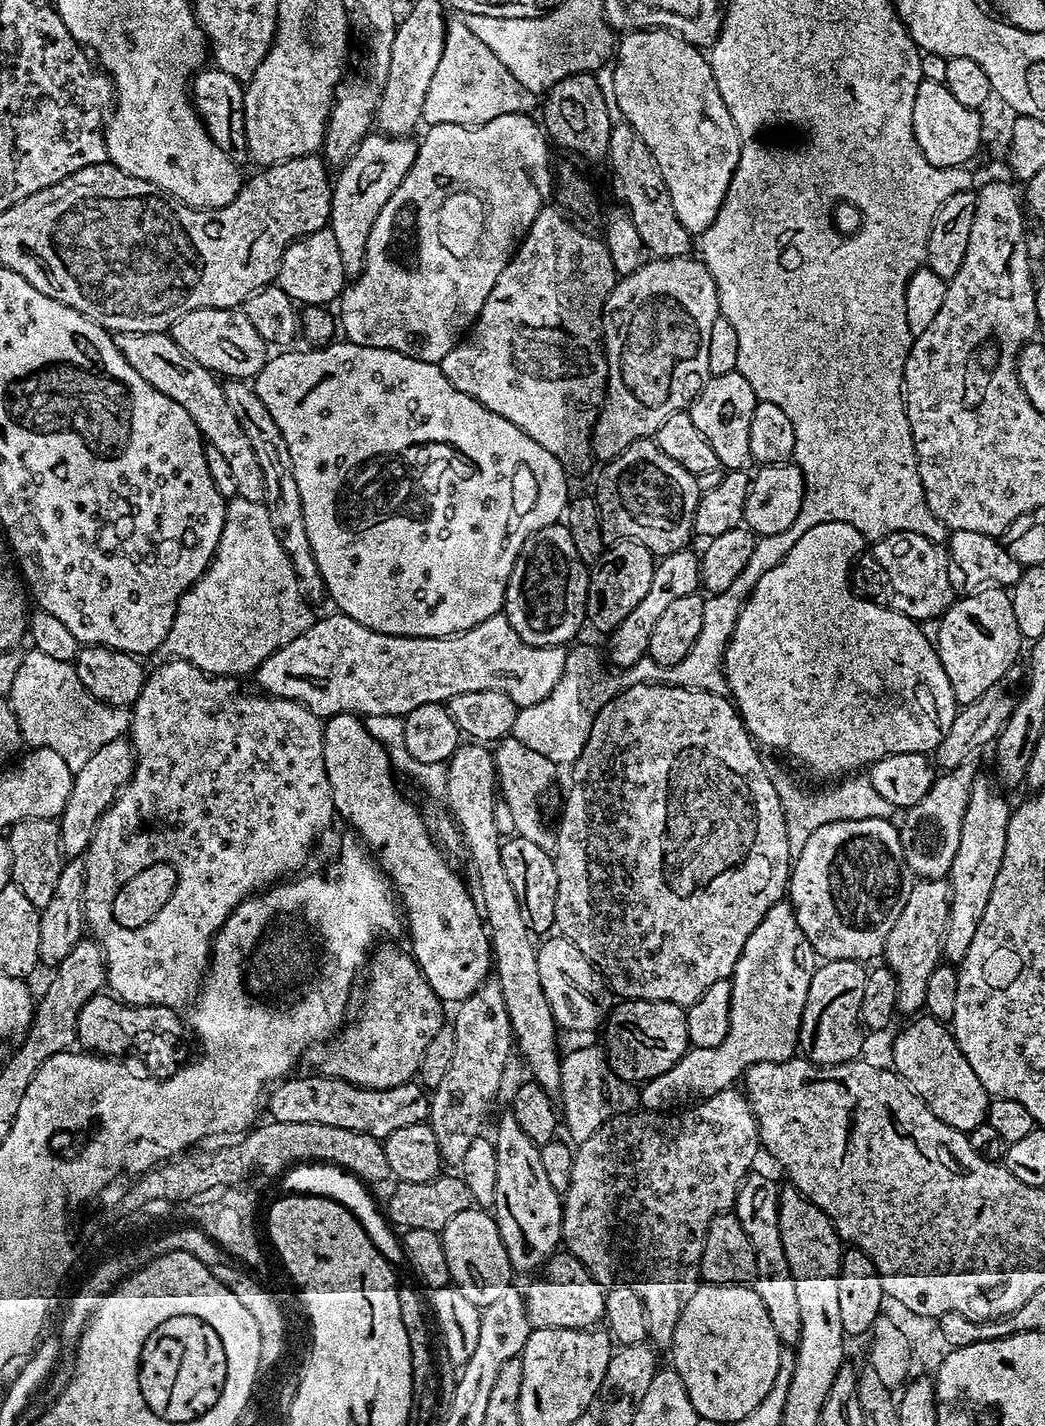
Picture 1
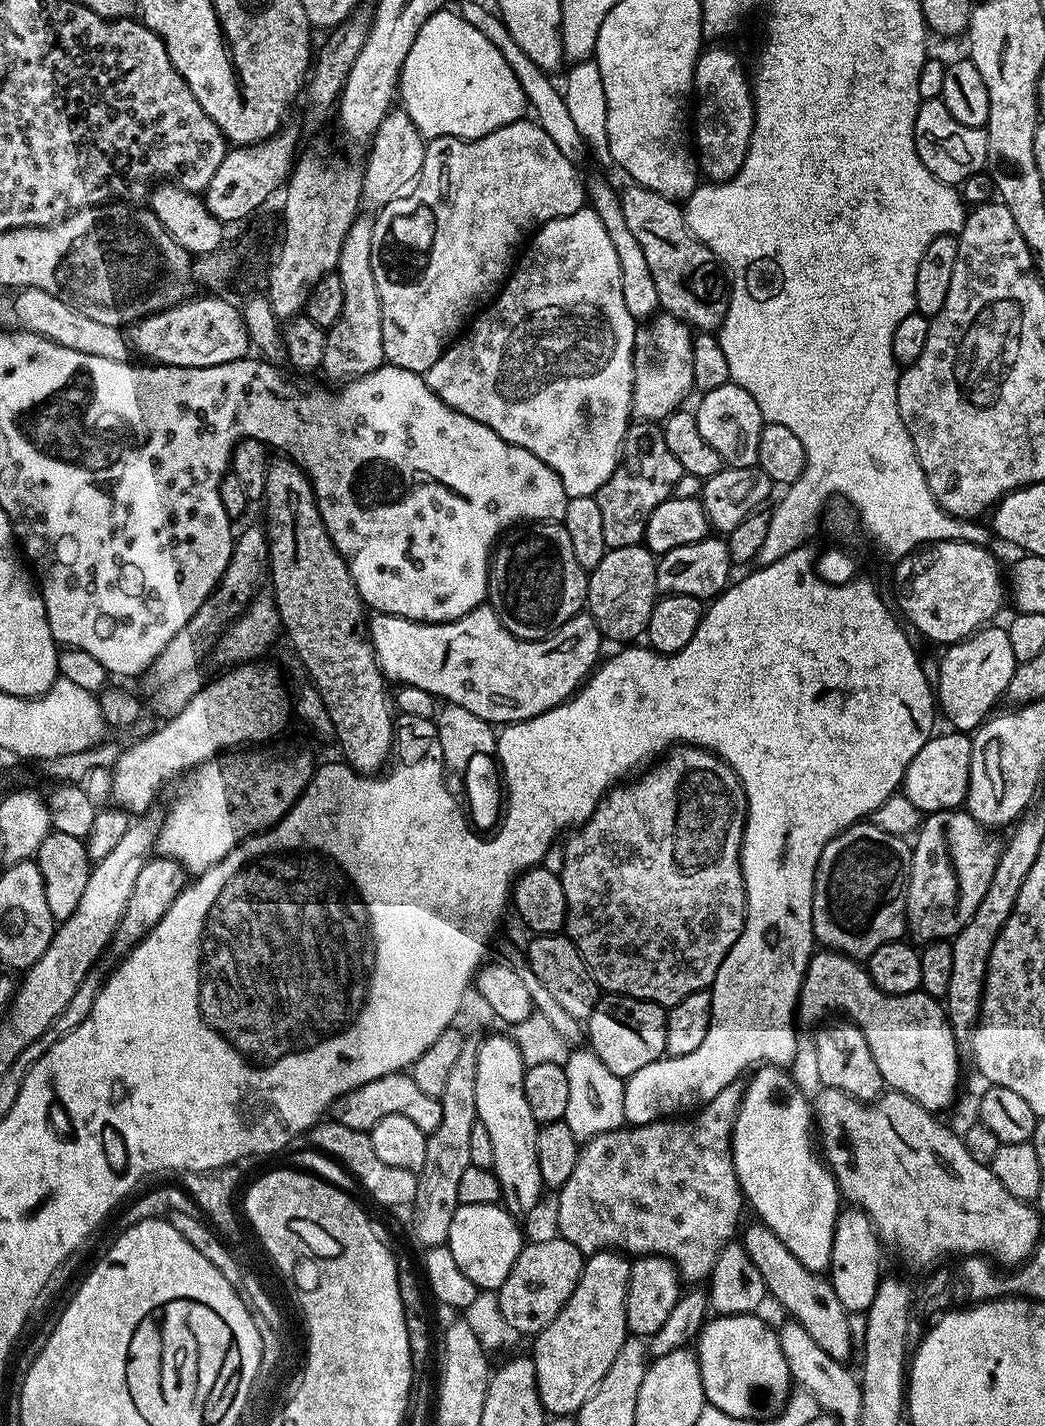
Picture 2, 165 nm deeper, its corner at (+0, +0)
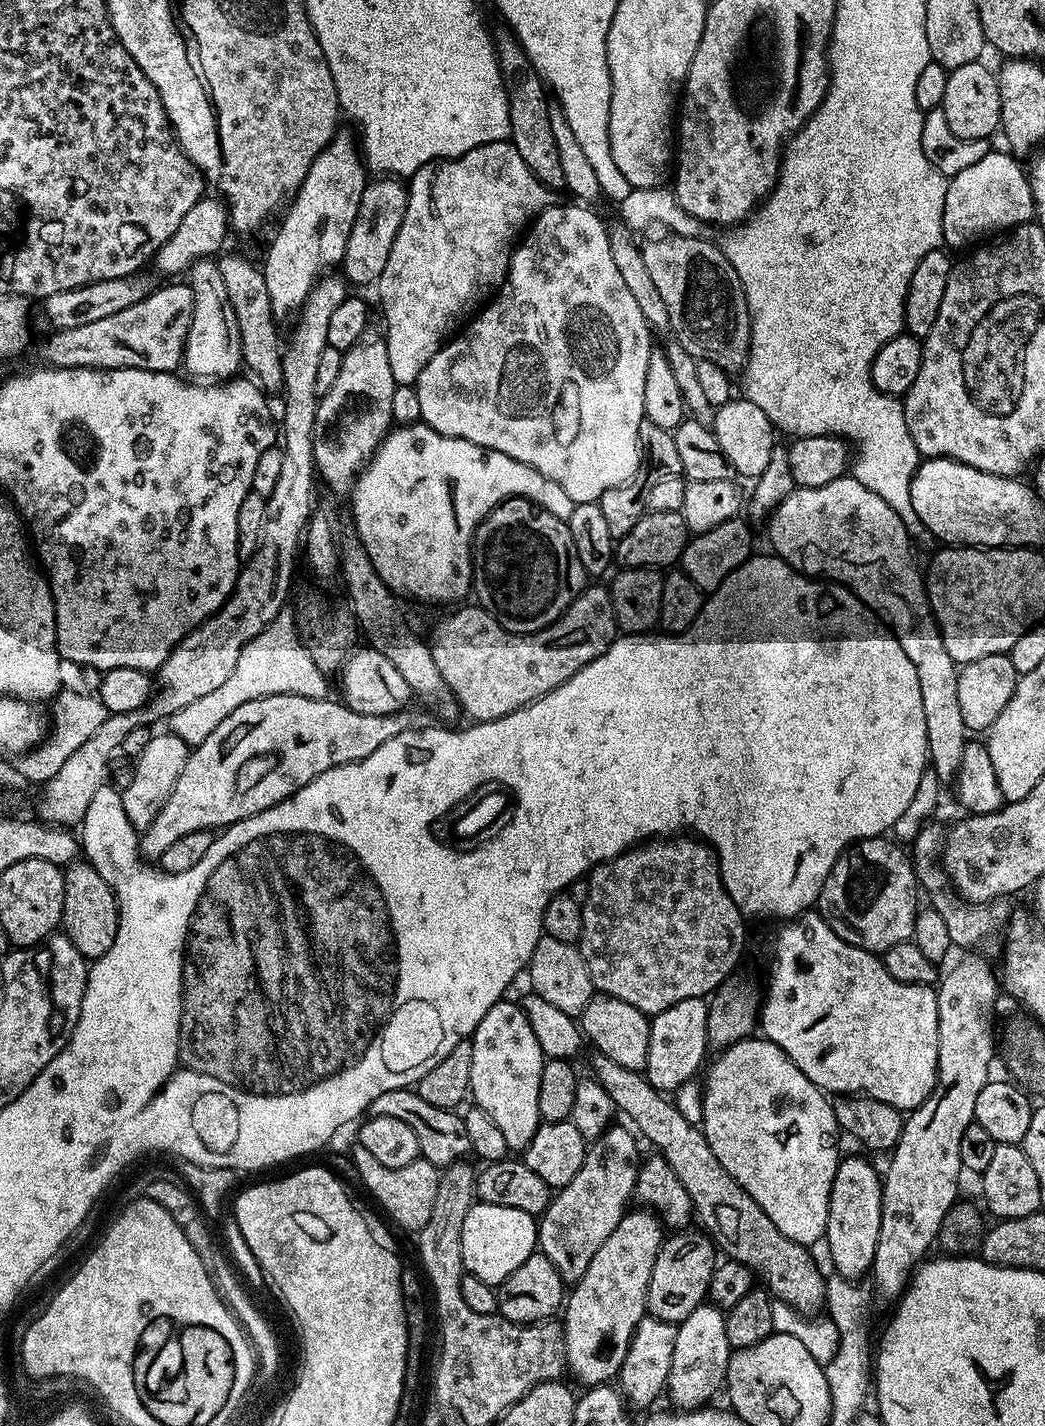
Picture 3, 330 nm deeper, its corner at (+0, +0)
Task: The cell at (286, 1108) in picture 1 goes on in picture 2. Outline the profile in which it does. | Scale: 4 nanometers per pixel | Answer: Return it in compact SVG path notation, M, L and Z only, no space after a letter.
M407 1071L374 1078L374 1082L366 1082L342 1094L332 1103L330 1109L331 1119L342 1122L342 1126L350 1126L350 1130L362 1130L367 1133L371 1132L378 1122L382 1122L386 1114L402 1114L402 1118L410 1118L410 1122L415 1122L418 1130L429 1134L438 1130L438 1124L442 1122L442 1106L439 1099L425 1094Z

